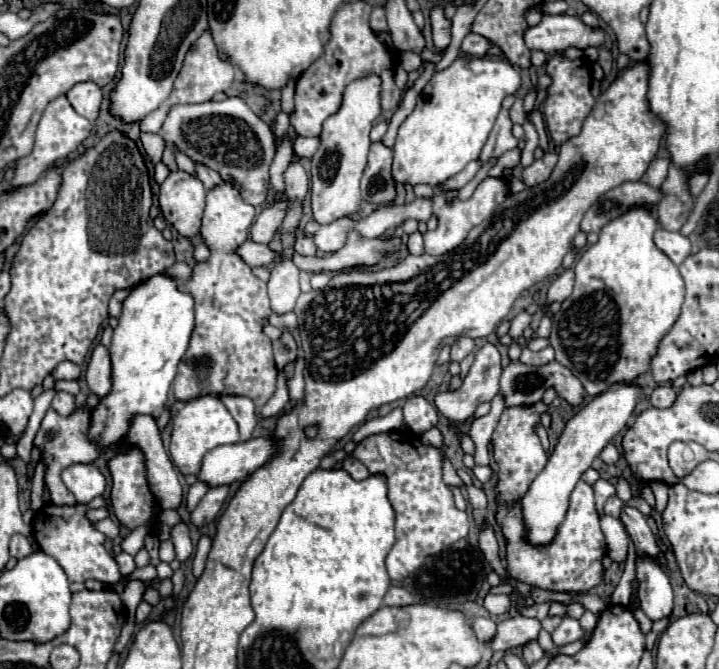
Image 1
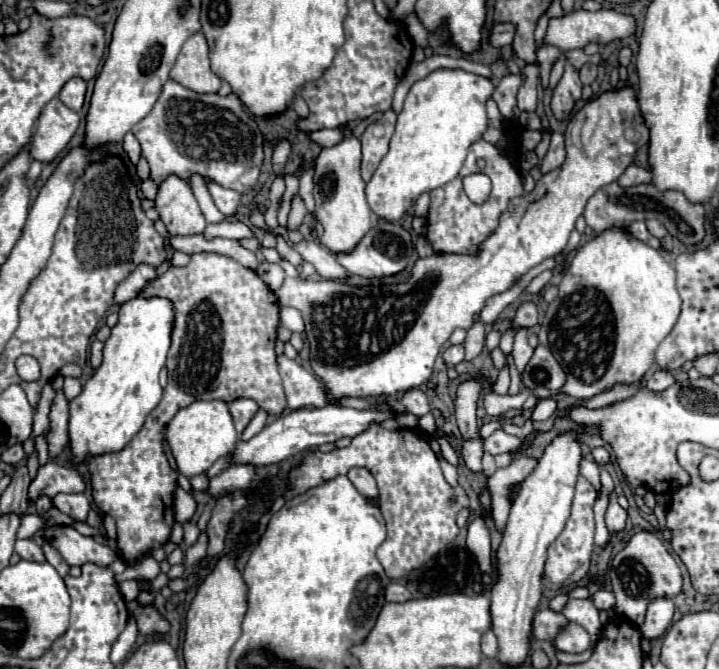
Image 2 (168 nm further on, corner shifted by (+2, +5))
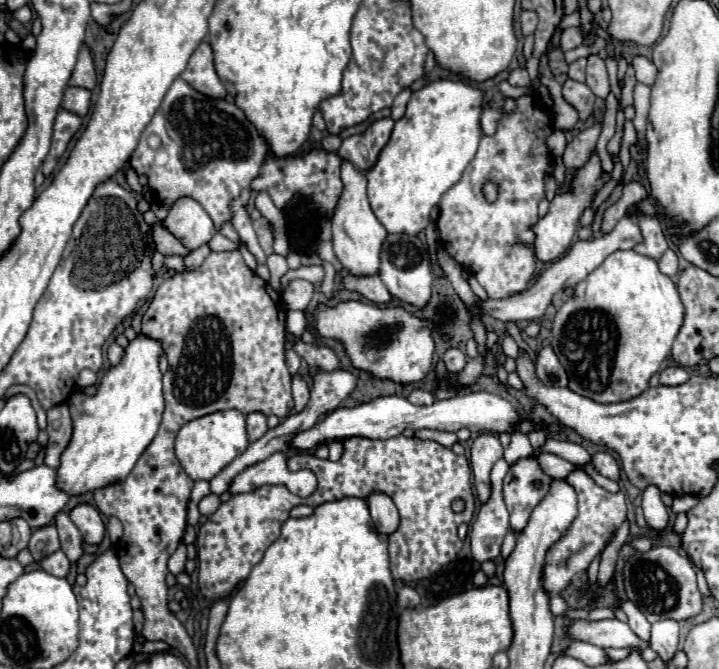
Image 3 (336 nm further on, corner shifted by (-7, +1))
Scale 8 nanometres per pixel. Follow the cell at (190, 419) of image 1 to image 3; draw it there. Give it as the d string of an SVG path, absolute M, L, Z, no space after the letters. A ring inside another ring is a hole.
M236 409L228 411L216 411L210 415L204 415L200 419L194 419L186 423L176 437L176 457L190 479L206 479L210 481L214 475L222 471L228 463L232 463L240 453L244 453L248 447L246 437L246 417L244 413Z

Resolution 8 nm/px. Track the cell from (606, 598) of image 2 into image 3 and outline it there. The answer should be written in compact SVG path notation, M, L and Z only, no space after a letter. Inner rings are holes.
M626 601L626 603L622 603L622 611L628 615L628 623L632 625L632 631L634 631L640 639L648 641L648 639L650 639L650 623L648 623L648 619L640 613L640 609L638 609L632 601Z

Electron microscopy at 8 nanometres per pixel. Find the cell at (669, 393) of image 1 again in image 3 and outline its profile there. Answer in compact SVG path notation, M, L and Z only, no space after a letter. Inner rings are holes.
M668 365L666 369L660 371L660 383L662 385L682 385L684 381L688 381L688 377L690 375L680 365Z

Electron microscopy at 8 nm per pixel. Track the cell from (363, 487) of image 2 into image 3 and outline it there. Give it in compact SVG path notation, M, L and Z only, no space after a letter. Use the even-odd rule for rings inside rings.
M372 493L368 497L368 507L370 507L370 517L374 521L374 527L380 535L392 535L392 531L398 529L400 525L398 509L388 495Z

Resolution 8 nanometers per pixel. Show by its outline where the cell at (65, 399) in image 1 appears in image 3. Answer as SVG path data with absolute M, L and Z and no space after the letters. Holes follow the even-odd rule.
M56 405L48 409L48 427L46 427L50 441L46 445L46 457L44 463L52 469L56 469L60 465L60 455L62 451L68 447L70 443L70 435L72 435L72 421L70 421L70 413L68 413L68 405Z

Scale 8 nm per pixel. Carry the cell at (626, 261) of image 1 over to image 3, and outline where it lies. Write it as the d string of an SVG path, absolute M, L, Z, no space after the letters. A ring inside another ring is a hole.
M614 251L612 255L606 257L606 261L604 261L598 269L594 269L584 281L580 281L580 283L574 287L574 297L570 297L570 299L558 309L558 313L556 313L556 317L554 317L554 323L552 323L552 339L550 339L550 345L552 345L554 353L556 353L556 357L560 359L560 363L564 365L564 369L566 369L566 373L568 373L568 379L570 379L568 387L570 387L574 393L584 395L584 397L588 397L588 399L592 399L592 401L596 401L596 403L618 403L618 401L628 401L628 399L632 399L632 397L638 397L642 391L648 389L650 377L660 371L662 361L670 355L672 343L674 343L674 339L676 339L676 335L678 335L678 329L682 327L682 321L684 321L684 305L682 305L682 301L680 301L680 295L678 295L678 291L676 291L676 285L672 283L670 277L666 277L666 275L660 273L658 263L652 261L650 257L644 257L644 255L636 253L636 251Z

